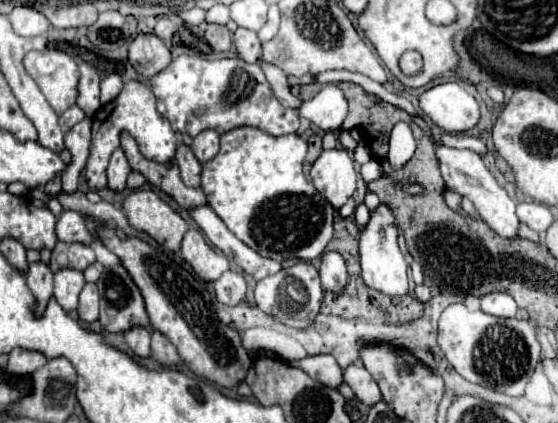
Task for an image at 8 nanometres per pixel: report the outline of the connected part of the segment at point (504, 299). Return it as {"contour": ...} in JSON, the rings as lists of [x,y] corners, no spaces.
{"contour":[[[489,293],[481,297],[481,309],[495,317],[515,317],[519,307],[509,293]]]}

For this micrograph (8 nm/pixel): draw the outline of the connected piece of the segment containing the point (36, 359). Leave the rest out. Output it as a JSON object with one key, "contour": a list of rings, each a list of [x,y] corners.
{"contour":[[[15,347],[15,349],[9,353],[7,371],[9,371],[9,373],[15,373],[15,375],[31,375],[31,373],[37,371],[39,367],[43,367],[45,363],[47,363],[47,357],[45,357],[43,353]]]}

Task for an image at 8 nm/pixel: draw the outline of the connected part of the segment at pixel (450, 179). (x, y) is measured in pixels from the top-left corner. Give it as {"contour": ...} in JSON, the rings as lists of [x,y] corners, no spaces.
{"contour":[[[439,145],[437,147],[437,157],[439,157],[439,165],[441,165],[441,173],[445,177],[447,189],[469,197],[471,203],[475,205],[479,217],[501,237],[517,237],[517,227],[519,227],[519,219],[515,215],[515,201],[507,195],[507,191],[497,183],[497,179],[491,175],[491,171],[485,167],[485,163],[481,161],[481,157],[475,151],[467,151],[467,149],[449,149]]]}

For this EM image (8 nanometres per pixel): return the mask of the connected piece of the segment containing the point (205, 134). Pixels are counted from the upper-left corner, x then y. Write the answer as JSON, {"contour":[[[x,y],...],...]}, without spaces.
{"contour":[[[211,129],[207,131],[201,131],[193,143],[191,143],[191,149],[195,153],[195,157],[201,161],[201,163],[207,163],[209,159],[213,159],[219,151],[219,135]]]}

